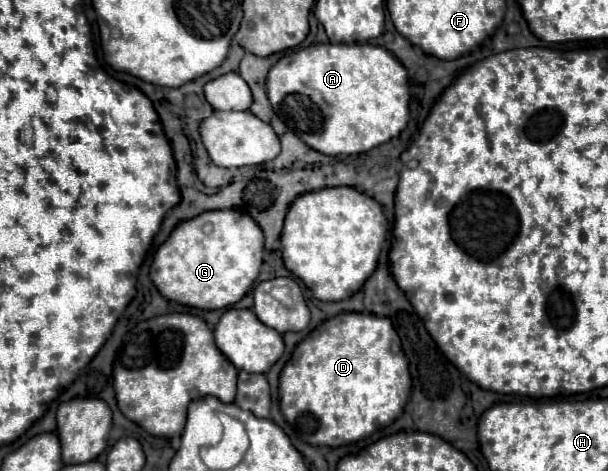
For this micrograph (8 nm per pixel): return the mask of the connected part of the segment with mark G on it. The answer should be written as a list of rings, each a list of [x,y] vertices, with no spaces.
[[[217,209],[179,223],[157,249],[149,277],[159,293],[181,305],[223,309],[237,303],[255,283],[263,263],[263,231],[243,211]]]

